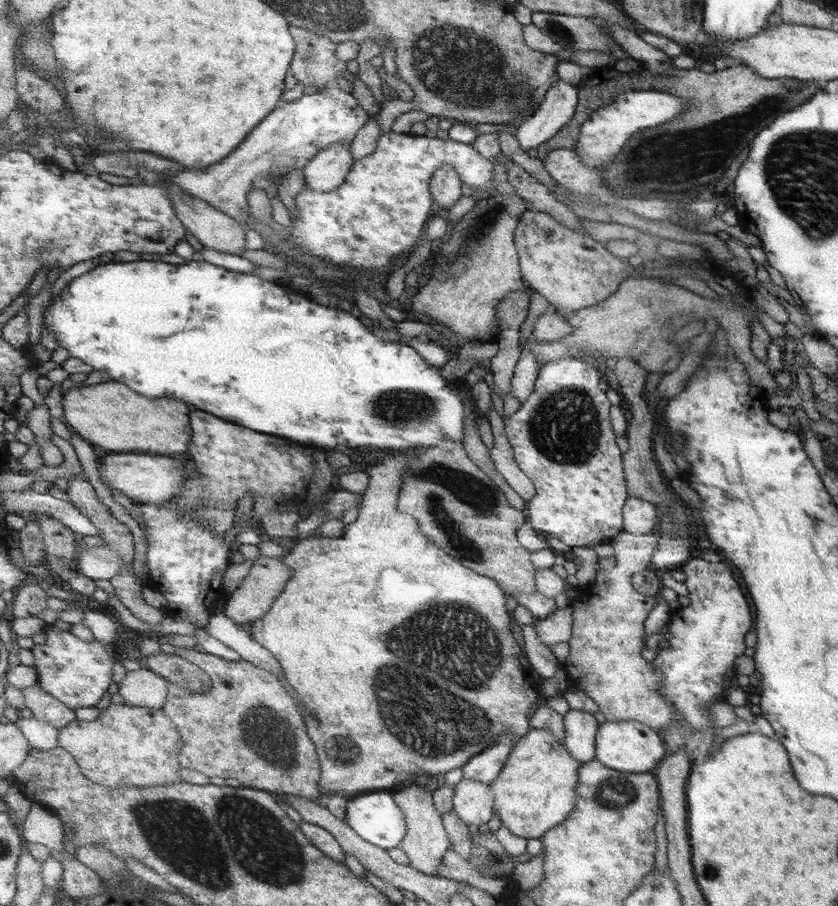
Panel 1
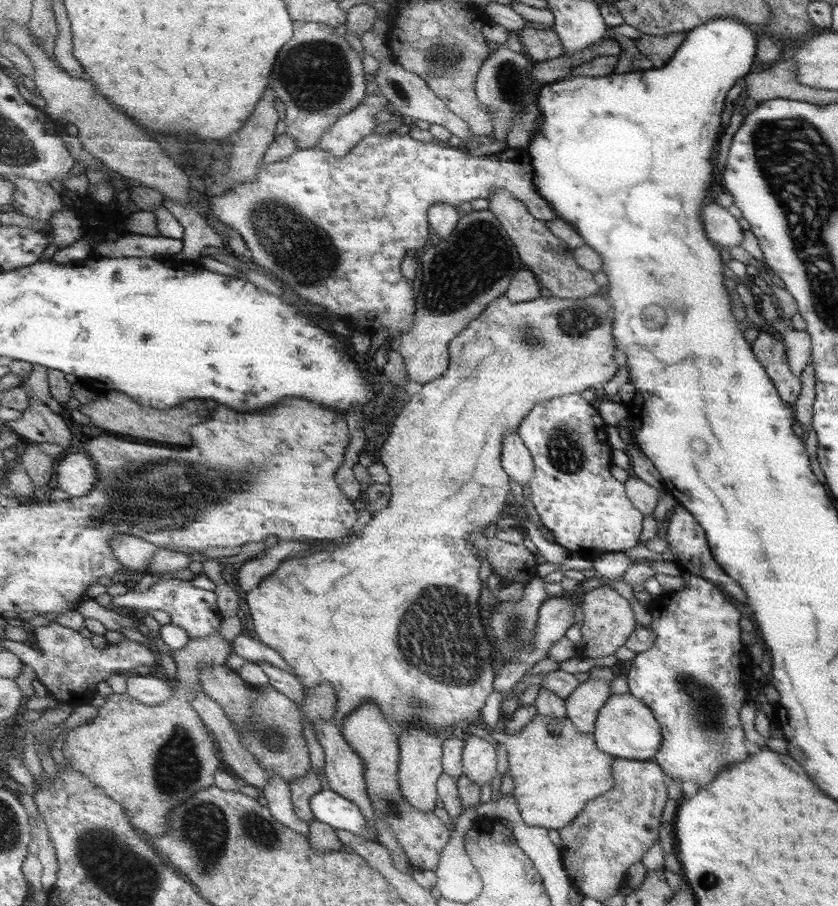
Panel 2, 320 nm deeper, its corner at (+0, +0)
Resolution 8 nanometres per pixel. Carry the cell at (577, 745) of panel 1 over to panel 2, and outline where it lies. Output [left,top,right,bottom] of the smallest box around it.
[564,678,611,733]

